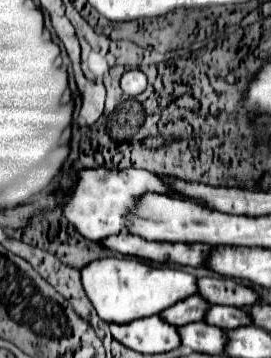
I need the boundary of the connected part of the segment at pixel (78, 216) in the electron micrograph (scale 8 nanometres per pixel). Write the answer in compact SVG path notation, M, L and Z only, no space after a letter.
M96 168L96 170L82 170L78 186L74 194L68 198L68 204L64 206L64 216L68 222L76 226L76 230L88 238L88 240L104 240L112 234L126 232L126 218L132 212L134 200L146 192L156 192L164 194L176 200L188 200L188 196L182 196L176 192L172 186L162 182L156 174L148 170L138 170L138 168L126 168L126 170L108 170L108 168Z

